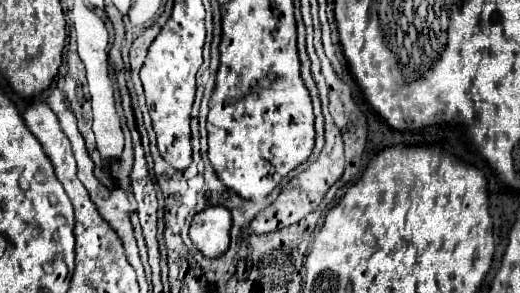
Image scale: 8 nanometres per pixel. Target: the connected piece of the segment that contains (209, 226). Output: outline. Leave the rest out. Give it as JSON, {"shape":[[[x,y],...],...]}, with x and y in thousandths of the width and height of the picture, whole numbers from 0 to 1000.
{"shape":[[[431,703],[396,710],[392,724],[373,737],[365,771],[365,819],[392,881],[415,887],[438,853],[442,765],[442,724]]]}

